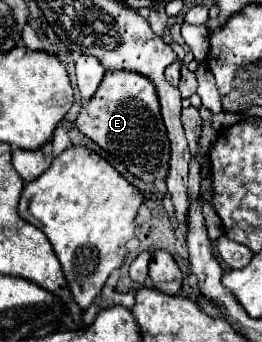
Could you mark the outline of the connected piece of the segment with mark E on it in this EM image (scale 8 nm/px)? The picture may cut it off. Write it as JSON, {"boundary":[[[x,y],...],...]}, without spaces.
{"boundary":[[[107,72],[95,96],[81,108],[75,124],[87,138],[99,144],[117,162],[121,162],[135,178],[143,182],[161,182],[167,178],[169,152],[171,152],[169,138],[167,138],[167,130],[163,128],[163,118],[159,112],[159,98],[155,96],[155,86],[145,76],[139,76],[135,72]]]}

